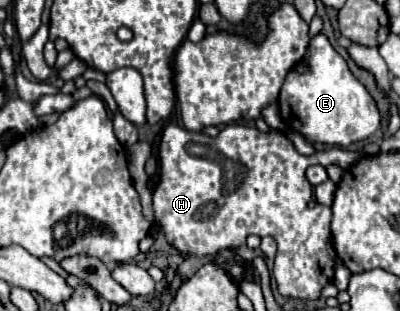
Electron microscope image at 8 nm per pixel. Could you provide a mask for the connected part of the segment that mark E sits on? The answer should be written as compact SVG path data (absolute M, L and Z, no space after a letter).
M317 34L309 42L307 62L311 70L305 74L289 72L279 94L279 110L283 122L301 132L313 144L331 143L335 146L351 146L357 140L367 140L379 130L379 110L365 86L349 72L347 62L333 50L327 36Z

